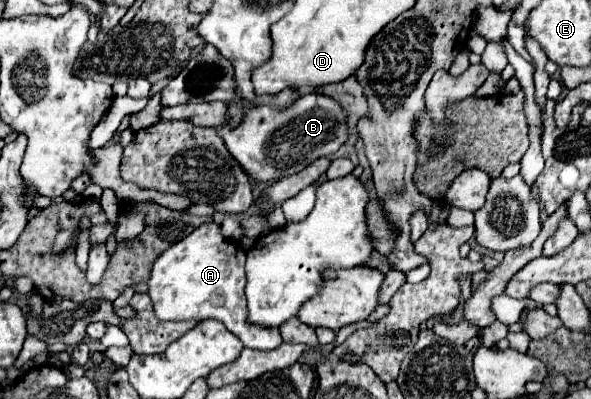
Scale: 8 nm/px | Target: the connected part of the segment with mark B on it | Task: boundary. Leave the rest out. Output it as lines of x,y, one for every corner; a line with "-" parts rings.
315,92
303,94
287,110
271,110
269,106
247,106
237,126
231,126
231,122
227,120
217,128
217,132
225,140
227,150
247,170
247,174
253,180
261,182
279,180
295,174
297,170
303,170
311,160
335,152
341,144
345,144
349,136
341,106
333,98

